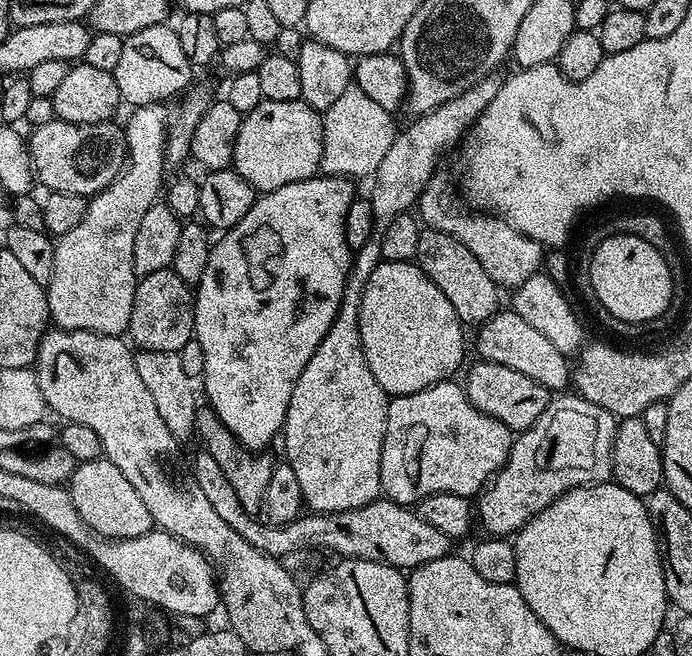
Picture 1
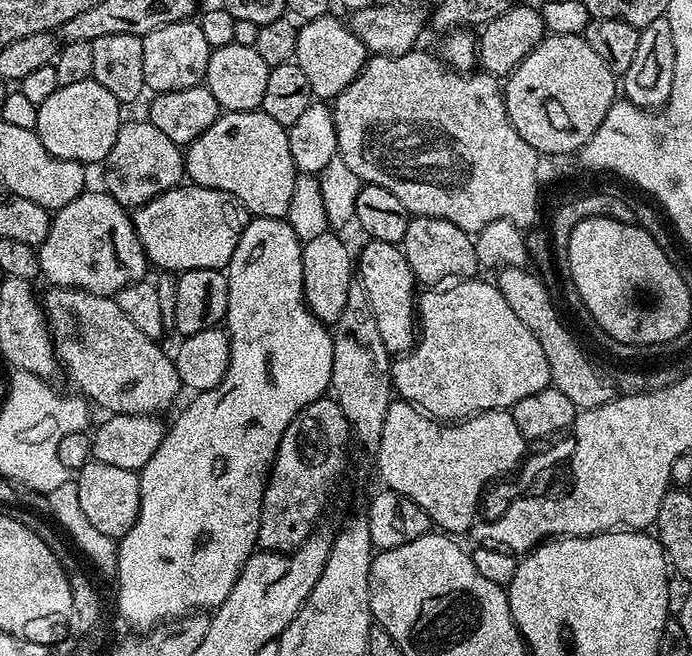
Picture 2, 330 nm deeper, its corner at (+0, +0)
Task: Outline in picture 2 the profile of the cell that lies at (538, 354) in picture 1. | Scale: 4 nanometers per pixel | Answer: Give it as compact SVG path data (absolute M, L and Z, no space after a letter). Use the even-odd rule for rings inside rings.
M464 278L443 290L421 291L418 296L418 328L419 331L424 331L424 337L421 340L419 337L409 351L392 361L392 386L395 395L401 400L408 401L409 404L416 405L420 411L427 412L429 416L441 422L456 422L461 418L477 416L480 412L510 410L518 402L522 402L522 398L526 398L530 394L538 394L538 390L549 387L552 382L550 366L546 362L546 354L542 354L542 346L538 346L538 338L534 338L534 334L530 334L530 330L526 330L526 326L522 326L518 314L514 314L514 310L510 310L506 298L502 298L495 283L488 281L487 284L486 281L480 279Z

